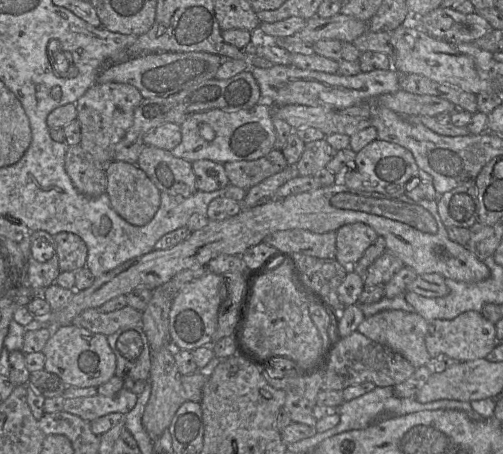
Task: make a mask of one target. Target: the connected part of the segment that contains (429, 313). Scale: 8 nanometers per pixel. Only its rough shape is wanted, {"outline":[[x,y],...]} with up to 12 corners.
{"outline":[[445,278],[449,294],[428,298],[405,291],[425,320],[452,320],[480,312],[484,296]]}

